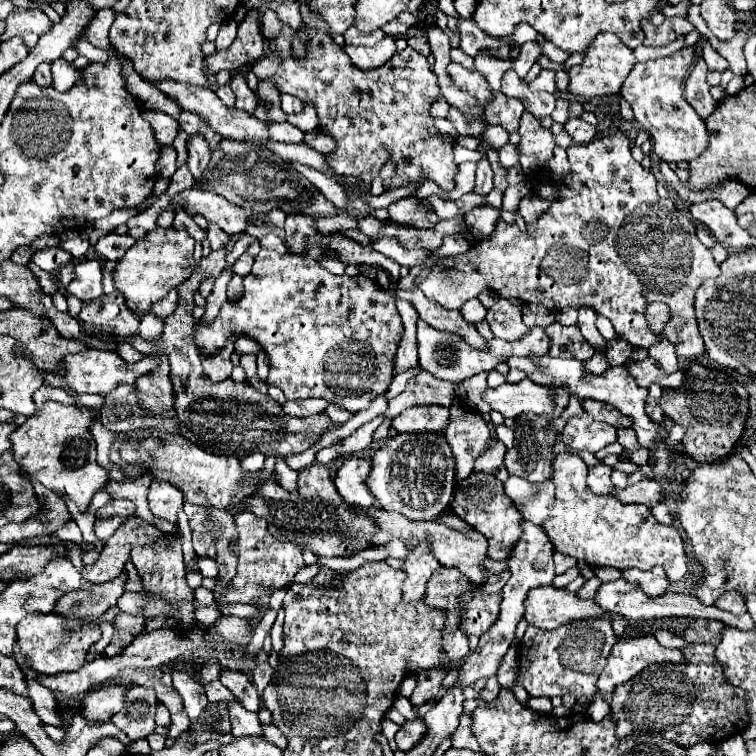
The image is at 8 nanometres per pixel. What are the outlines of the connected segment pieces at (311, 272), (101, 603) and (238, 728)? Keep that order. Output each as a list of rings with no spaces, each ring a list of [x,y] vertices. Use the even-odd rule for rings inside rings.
[[[260,250],[256,256],[256,262],[252,266],[252,272],[244,278],[244,294],[236,300],[226,300],[220,314],[214,318],[212,324],[202,324],[197,321],[192,330],[194,344],[202,356],[212,356],[216,352],[222,352],[226,342],[230,338],[238,340],[242,336],[248,336],[250,340],[258,342],[260,348],[270,358],[270,374],[268,374],[268,386],[278,386],[286,400],[306,400],[306,398],[324,398],[332,404],[338,404],[350,412],[358,412],[362,408],[368,408],[370,400],[384,394],[392,382],[392,358],[396,352],[396,346],[400,342],[404,328],[402,320],[398,316],[398,310],[394,306],[394,296],[388,294],[380,284],[376,284],[372,278],[366,278],[362,274],[358,276],[334,276],[328,270],[324,270],[316,260],[308,256],[296,256],[296,254],[276,254],[274,250]],[[334,346],[366,346],[372,352],[374,358],[374,370],[378,380],[378,390],[340,390],[332,388],[324,382],[326,374],[326,358],[328,350]]]
[[[122,570],[120,576],[116,576],[114,580],[94,584],[88,592],[66,594],[56,604],[54,612],[60,612],[70,618],[68,628],[76,628],[82,620],[96,620],[102,614],[106,614],[112,606],[116,606],[118,598],[124,594],[126,580],[128,580],[128,572]]]
[[[230,702],[230,722],[232,722],[232,734],[238,738],[262,738],[262,722],[258,720],[258,714],[248,712],[238,702]]]

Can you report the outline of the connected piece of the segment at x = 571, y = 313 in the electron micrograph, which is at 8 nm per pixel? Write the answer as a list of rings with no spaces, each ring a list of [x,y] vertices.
[[[564,308],[564,310],[558,310],[556,312],[556,322],[560,324],[576,324],[576,308]]]

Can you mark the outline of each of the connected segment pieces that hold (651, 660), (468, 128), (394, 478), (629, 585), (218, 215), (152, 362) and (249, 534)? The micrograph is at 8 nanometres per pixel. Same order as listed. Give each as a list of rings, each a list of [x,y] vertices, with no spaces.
[[[654,634],[638,638],[620,638],[608,656],[608,664],[600,674],[596,686],[600,688],[600,692],[610,694],[618,684],[628,682],[632,676],[652,664],[682,664],[684,660],[684,652],[660,646]]]
[[[450,108],[448,112],[448,120],[454,124],[454,128],[458,130],[460,136],[478,136],[480,132],[486,130],[484,122],[480,124],[480,120],[472,120],[466,114],[462,114],[458,108]]]
[[[440,432],[396,434],[372,456],[368,488],[388,512],[400,512],[410,520],[434,520],[452,498],[454,476],[454,456]]]
[[[616,580],[616,582],[606,582],[602,584],[602,588],[598,590],[598,594],[594,596],[596,602],[600,602],[606,610],[612,610],[616,614],[622,614],[626,620],[642,620],[642,618],[672,618],[672,616],[680,616],[680,618],[698,618],[709,620],[720,620],[724,624],[732,624],[732,626],[740,626],[744,630],[754,630],[754,622],[748,614],[742,614],[742,616],[734,616],[730,612],[724,612],[716,606],[704,606],[696,596],[686,596],[683,594],[666,594],[659,597],[646,596],[638,582],[622,582]]]
[[[184,190],[172,198],[172,204],[180,204],[182,208],[186,206],[188,214],[202,214],[208,222],[218,224],[230,236],[244,232],[248,226],[248,214],[244,208],[230,204],[226,198],[208,190]]]
[[[84,350],[84,354],[72,354],[64,360],[64,366],[68,370],[68,376],[62,378],[58,374],[44,374],[44,382],[54,386],[54,388],[74,388],[78,394],[90,392],[90,394],[102,394],[106,396],[108,392],[112,392],[118,384],[136,384],[136,380],[144,374],[150,374],[152,370],[156,370],[160,366],[160,360],[154,356],[144,356],[140,362],[136,364],[128,364],[124,362],[116,352],[106,352],[106,350]]]
[[[238,514],[234,518],[236,530],[238,530],[238,540],[232,542],[232,550],[238,556],[238,566],[236,566],[236,576],[230,582],[222,582],[220,578],[216,578],[216,586],[214,586],[214,598],[220,602],[220,606],[226,604],[250,604],[250,602],[262,602],[266,598],[270,598],[276,590],[284,590],[294,576],[298,574],[298,570],[302,570],[304,558],[302,558],[302,550],[294,544],[282,544],[282,542],[274,542],[274,538],[268,538],[266,532],[266,524],[262,522],[262,518],[256,518],[254,514]]]

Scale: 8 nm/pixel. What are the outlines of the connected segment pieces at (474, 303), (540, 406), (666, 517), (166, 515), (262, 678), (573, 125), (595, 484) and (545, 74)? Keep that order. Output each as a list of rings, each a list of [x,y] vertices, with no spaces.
[[[474,298],[474,300],[468,300],[468,302],[462,306],[460,314],[464,316],[466,322],[470,322],[470,324],[478,324],[478,322],[484,320],[484,316],[486,316],[486,308]]]
[[[524,378],[518,384],[502,384],[498,388],[488,388],[484,394],[486,402],[506,418],[516,418],[522,412],[536,412],[542,416],[554,416],[556,402],[554,390],[550,386],[536,384]]]
[[[660,504],[660,506],[654,506],[654,508],[652,508],[652,514],[654,514],[662,524],[672,526],[672,524],[674,524],[674,516],[672,516],[670,510],[672,510],[672,508],[670,508],[668,504]]]
[[[154,480],[150,484],[148,504],[150,504],[150,512],[154,516],[176,522],[176,518],[178,518],[176,514],[178,514],[178,508],[184,504],[184,496],[180,494],[180,490],[176,490],[176,486]]]
[[[258,664],[252,672],[252,684],[258,688],[258,692],[262,692],[272,680],[272,668],[270,664]]]
[[[570,118],[566,124],[564,124],[566,132],[574,138],[574,142],[578,144],[586,144],[588,140],[594,140],[598,130],[596,130],[596,124],[588,124],[584,122],[582,118]]]
[[[598,464],[598,466],[592,466],[588,469],[587,485],[596,494],[612,494],[612,480],[610,480],[610,474],[612,474],[612,468],[606,466],[606,464]]]
[[[544,68],[534,82],[530,82],[532,90],[546,90],[546,92],[556,92],[556,72],[550,68]]]

